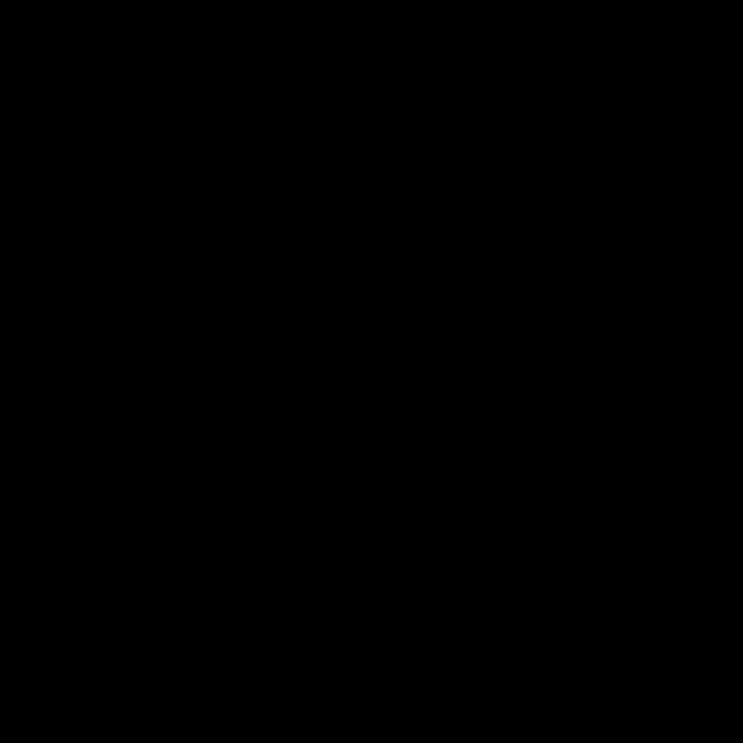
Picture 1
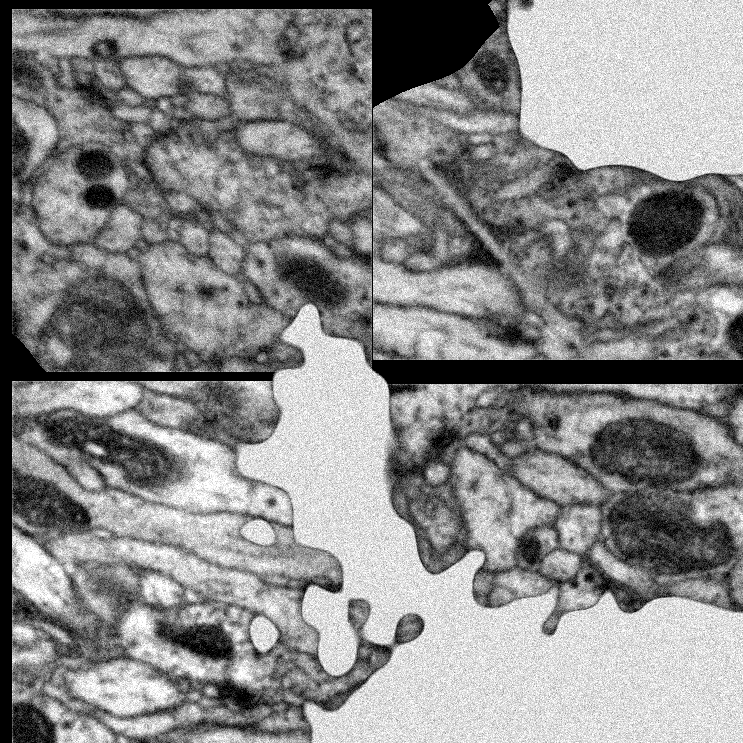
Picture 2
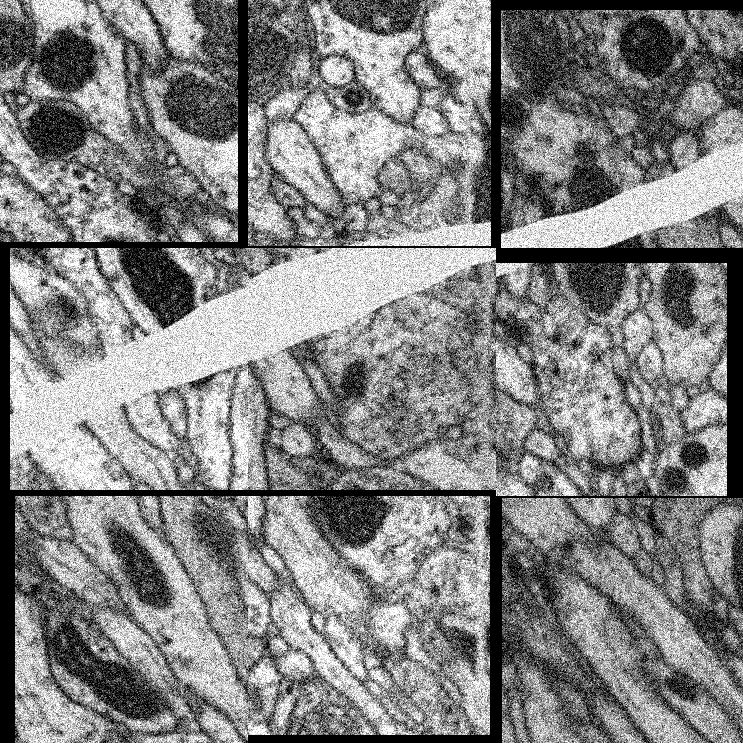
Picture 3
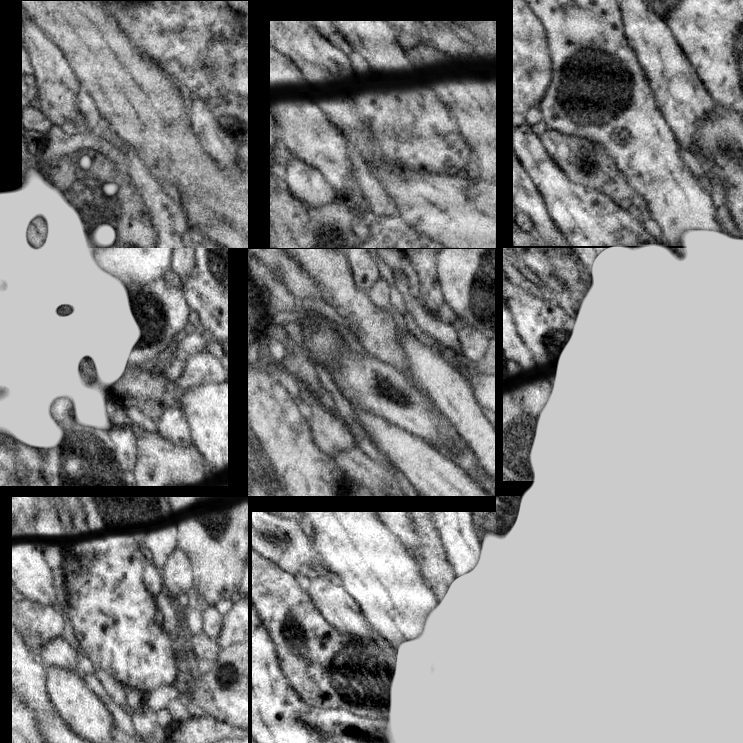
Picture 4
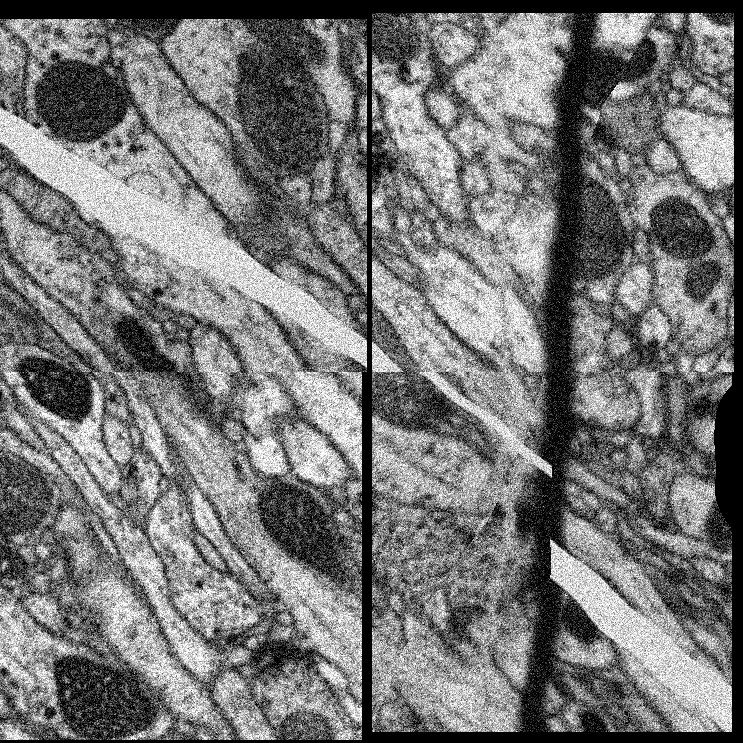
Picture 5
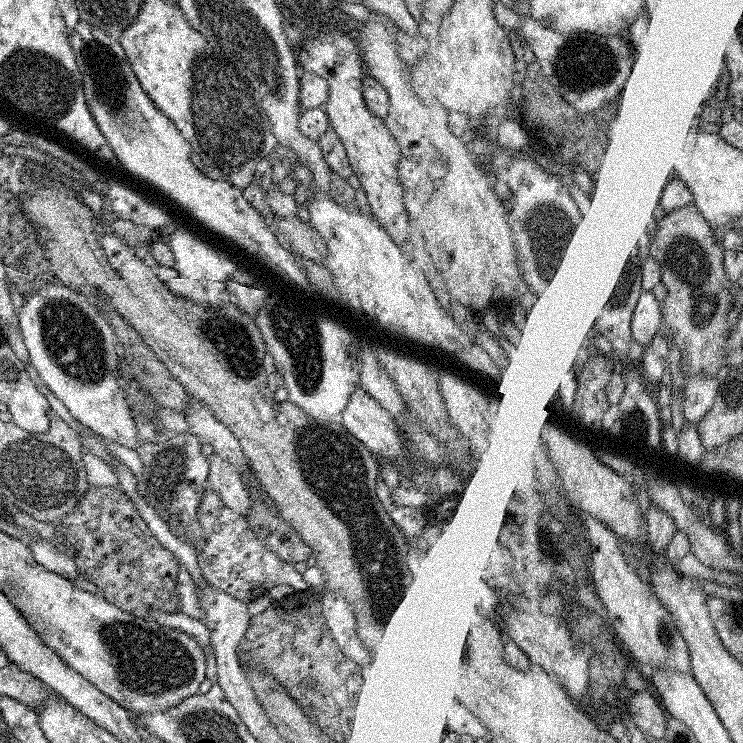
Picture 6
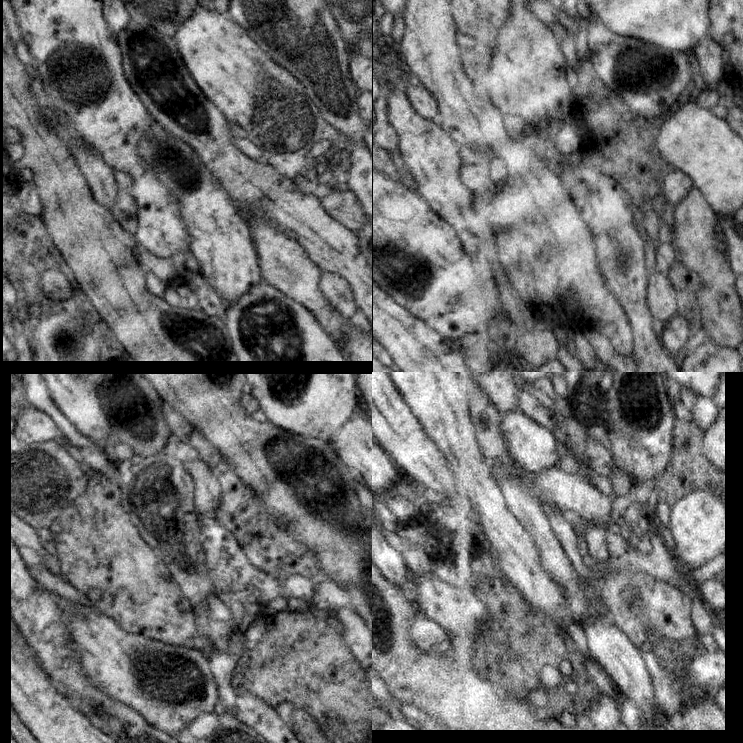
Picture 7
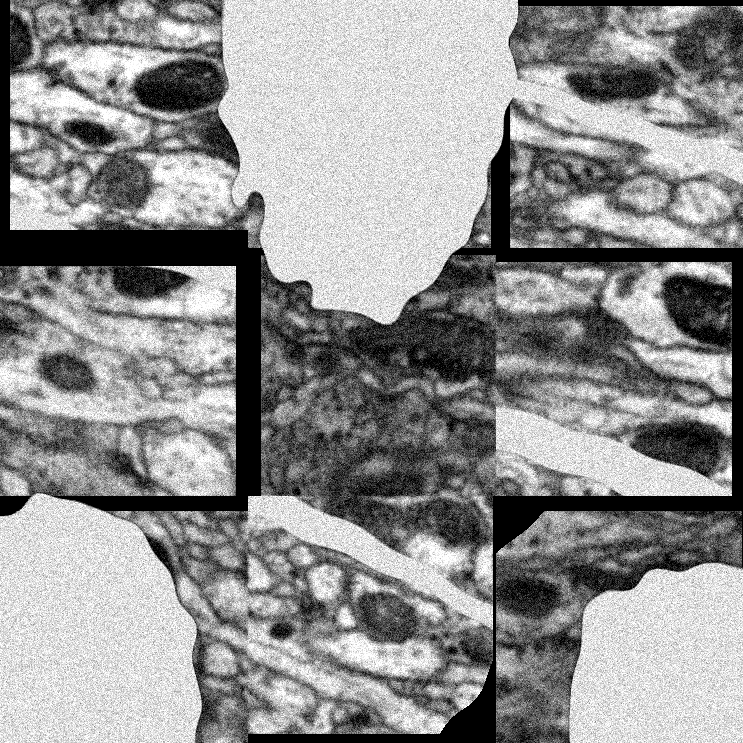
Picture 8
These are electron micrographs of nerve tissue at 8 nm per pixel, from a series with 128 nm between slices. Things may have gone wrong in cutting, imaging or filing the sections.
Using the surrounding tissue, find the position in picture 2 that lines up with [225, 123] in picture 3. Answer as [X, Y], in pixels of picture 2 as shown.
[607, 453]

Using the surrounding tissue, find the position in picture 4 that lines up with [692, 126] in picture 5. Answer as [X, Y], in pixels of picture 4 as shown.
[199, 398]

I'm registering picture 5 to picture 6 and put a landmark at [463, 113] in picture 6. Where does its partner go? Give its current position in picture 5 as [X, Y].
[536, 130]

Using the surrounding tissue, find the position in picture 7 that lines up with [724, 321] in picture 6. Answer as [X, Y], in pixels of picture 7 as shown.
[737, 306]

